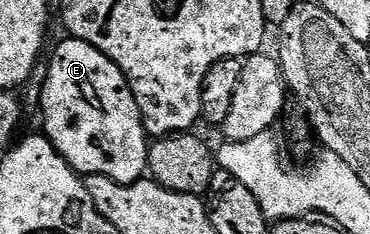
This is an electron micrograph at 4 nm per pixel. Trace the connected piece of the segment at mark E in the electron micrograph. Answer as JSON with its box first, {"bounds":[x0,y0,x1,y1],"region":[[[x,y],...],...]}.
{"bounds":[40,39,150,185],"region":[[[65,39],[48,57],[48,79],[42,88],[40,114],[44,135],[56,147],[56,151],[79,175],[104,175],[121,185],[131,185],[143,180],[147,172],[146,160],[150,154],[148,134],[138,110],[136,99],[132,95],[126,76],[96,47],[83,41]]]}

